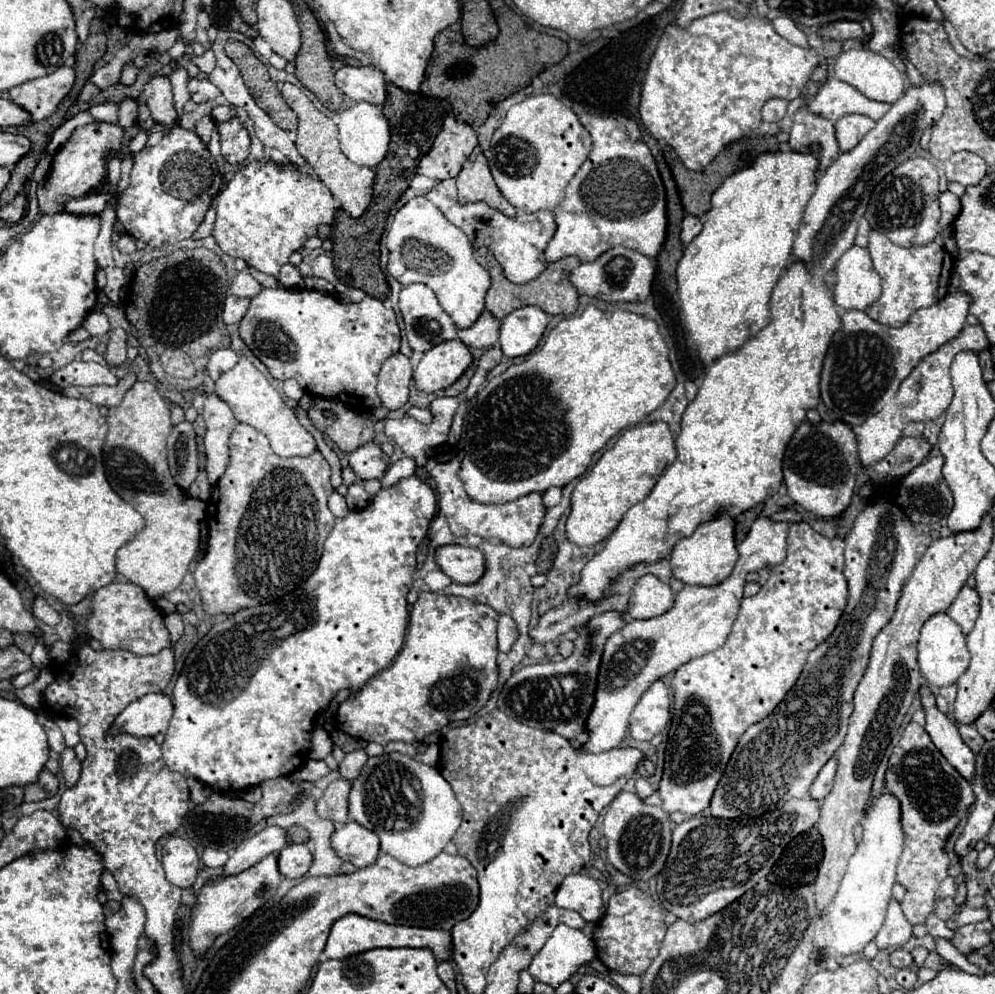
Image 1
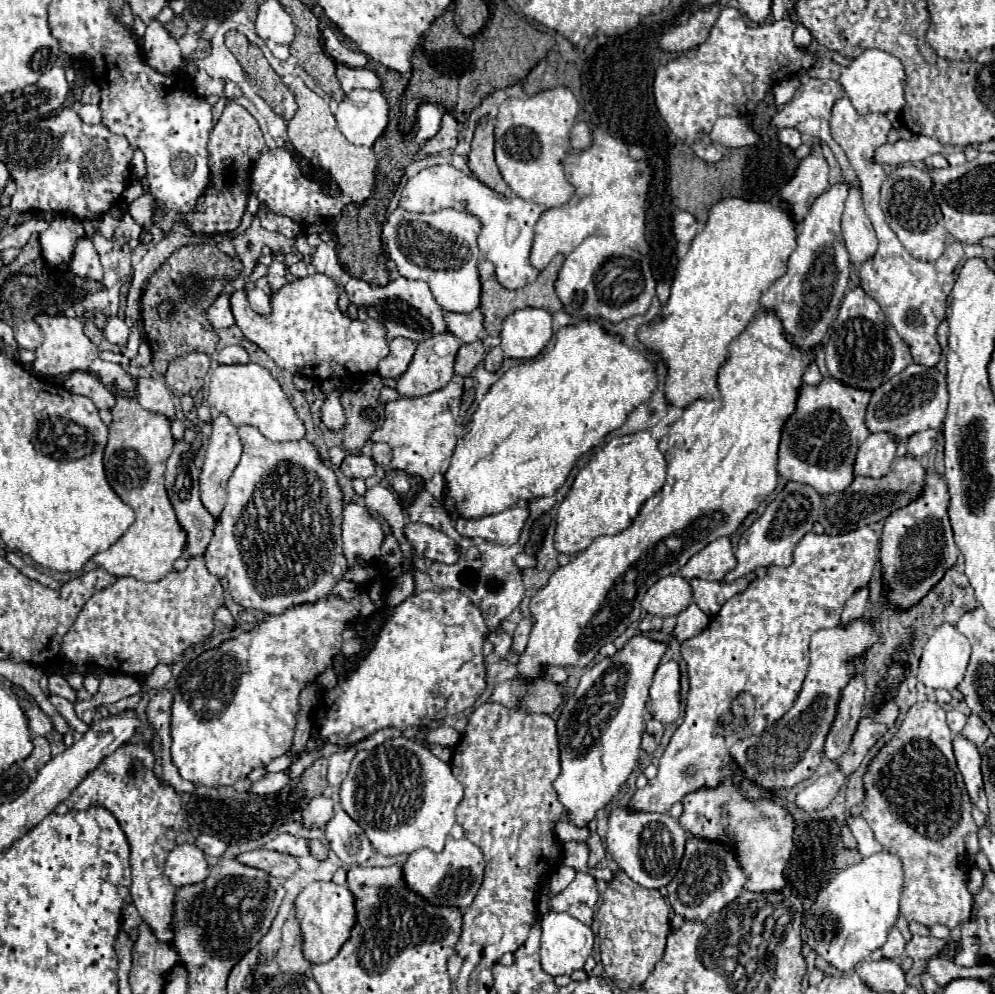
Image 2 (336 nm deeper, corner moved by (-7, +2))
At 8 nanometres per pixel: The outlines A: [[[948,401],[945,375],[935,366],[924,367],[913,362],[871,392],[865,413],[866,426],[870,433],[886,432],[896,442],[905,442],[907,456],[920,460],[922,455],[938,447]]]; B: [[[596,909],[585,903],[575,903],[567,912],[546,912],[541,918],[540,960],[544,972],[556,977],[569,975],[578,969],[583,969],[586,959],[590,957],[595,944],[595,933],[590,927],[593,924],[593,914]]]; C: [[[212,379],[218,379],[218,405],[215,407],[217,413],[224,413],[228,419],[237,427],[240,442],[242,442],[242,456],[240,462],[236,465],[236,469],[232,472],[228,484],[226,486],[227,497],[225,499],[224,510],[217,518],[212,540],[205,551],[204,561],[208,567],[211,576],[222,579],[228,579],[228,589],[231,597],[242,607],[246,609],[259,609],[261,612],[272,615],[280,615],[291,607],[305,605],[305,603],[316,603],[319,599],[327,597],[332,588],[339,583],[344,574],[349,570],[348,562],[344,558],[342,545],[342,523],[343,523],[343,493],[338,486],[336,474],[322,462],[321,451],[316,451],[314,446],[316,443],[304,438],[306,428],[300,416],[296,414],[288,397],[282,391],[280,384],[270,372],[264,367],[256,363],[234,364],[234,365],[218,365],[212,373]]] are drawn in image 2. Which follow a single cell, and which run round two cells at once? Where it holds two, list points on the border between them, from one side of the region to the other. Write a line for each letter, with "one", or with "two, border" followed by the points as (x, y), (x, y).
A: two, border (940, 431), (936, 428), (926, 428), (914, 432), (904, 441)
B: two, border (567, 912), (578, 919), (589, 926)
C: two, border (237, 427), (245, 424), (255, 426), (271, 440), (296, 440), (303, 438)

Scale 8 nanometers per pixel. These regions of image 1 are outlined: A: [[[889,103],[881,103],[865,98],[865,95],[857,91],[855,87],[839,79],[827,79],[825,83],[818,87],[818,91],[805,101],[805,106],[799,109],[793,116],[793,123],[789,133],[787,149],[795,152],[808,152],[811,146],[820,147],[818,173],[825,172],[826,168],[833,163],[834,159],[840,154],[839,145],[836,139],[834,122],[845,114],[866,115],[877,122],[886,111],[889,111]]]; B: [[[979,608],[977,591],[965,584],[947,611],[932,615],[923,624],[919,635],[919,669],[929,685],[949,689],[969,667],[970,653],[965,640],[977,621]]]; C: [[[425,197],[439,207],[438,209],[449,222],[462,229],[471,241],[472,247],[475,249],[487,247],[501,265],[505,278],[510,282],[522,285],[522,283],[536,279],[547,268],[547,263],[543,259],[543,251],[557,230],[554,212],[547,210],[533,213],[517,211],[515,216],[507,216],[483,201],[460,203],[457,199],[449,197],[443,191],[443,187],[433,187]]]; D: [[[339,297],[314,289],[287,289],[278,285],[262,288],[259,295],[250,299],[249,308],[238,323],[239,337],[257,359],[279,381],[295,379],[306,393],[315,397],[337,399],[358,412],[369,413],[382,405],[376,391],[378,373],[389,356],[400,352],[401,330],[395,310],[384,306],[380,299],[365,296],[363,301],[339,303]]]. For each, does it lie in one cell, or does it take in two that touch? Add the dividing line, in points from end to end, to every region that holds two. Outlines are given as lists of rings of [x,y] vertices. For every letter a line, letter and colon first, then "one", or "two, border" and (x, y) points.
A: two, border (805, 105), (807, 109), (815, 114), (833, 122)
B: two, border (944, 611), (956, 624), (965, 636)
C: one
D: one

